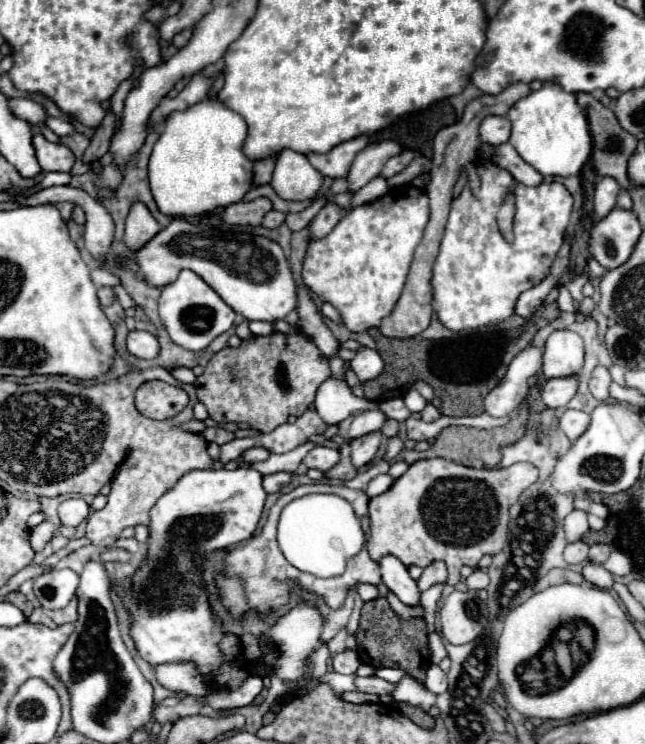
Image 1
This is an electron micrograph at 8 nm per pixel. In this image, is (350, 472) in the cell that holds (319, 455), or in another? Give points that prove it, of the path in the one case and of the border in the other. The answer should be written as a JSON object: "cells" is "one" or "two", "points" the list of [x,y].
{"cells":"two","points":[[325,473],[328,472],[328,470],[334,468],[334,466],[336,466],[336,464],[340,462],[341,456],[338,447]]}

